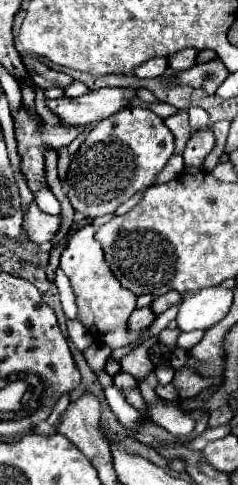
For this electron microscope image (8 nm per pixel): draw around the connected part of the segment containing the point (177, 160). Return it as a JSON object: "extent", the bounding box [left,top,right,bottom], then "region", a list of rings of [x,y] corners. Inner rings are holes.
{"extent":[154,154,184,184],"region":[[[174,154],[174,156],[168,160],[168,164],[162,168],[162,172],[156,176],[154,184],[158,184],[158,182],[168,182],[168,180],[172,180],[174,176],[178,176],[182,170],[184,170],[184,162],[182,162],[182,158],[180,158],[178,154]]]}

